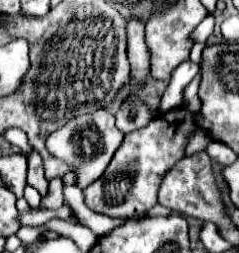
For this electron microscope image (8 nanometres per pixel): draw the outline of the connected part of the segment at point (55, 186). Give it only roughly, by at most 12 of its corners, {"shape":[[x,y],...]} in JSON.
{"shape":[[54,178],[40,210],[62,208],[62,180]]}

